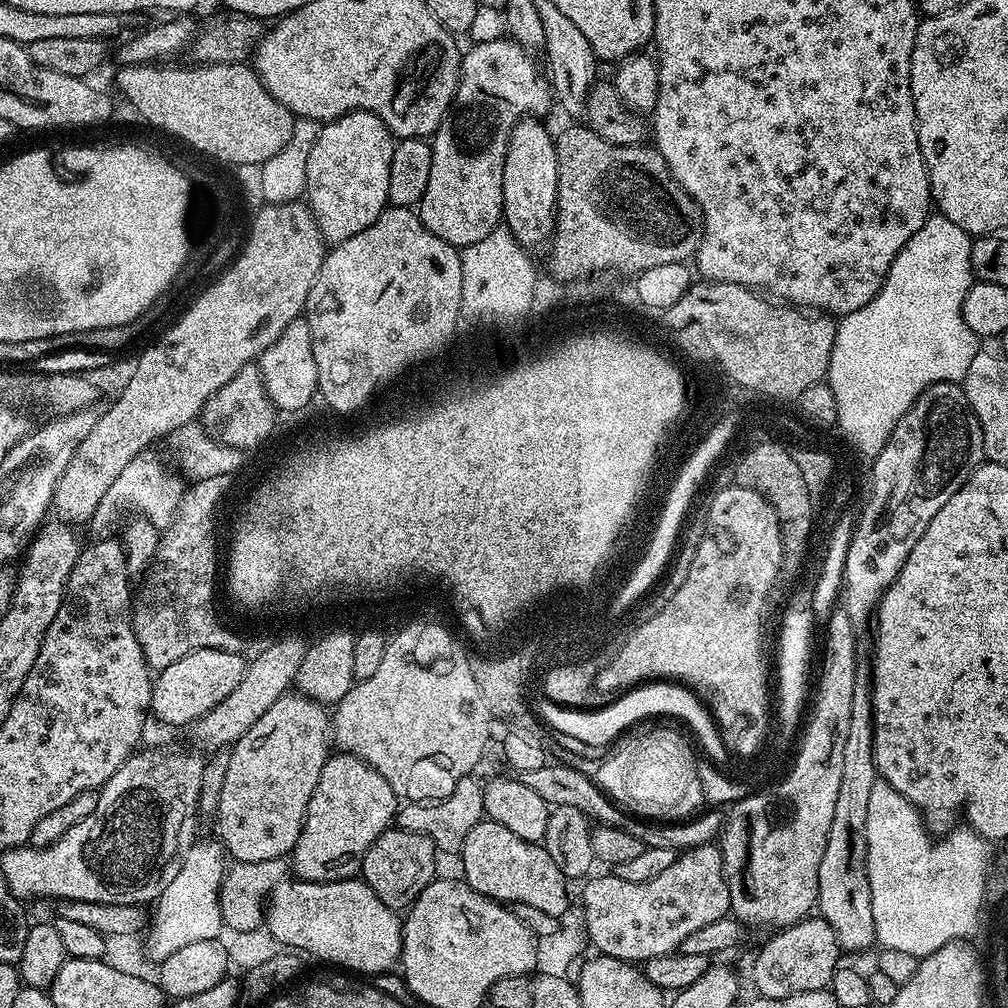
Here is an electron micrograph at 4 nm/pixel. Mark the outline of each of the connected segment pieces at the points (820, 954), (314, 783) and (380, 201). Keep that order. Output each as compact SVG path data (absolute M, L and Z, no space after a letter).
M805 918L792 924L788 928L781 928L775 933L773 940L768 940L764 944L764 949L756 956L756 961L752 964L752 980L756 983L756 988L761 997L766 999L784 999L790 995L801 994L807 991L824 990L831 985L832 976L836 973L838 965L841 963L842 949L840 943L836 941L834 930L822 918Z
M286 694L282 698L278 698L278 702L274 702L274 706L270 706L270 710L266 710L266 714L262 714L262 718L258 718L258 722L254 722L254 726L250 726L250 730L246 730L246 734L242 734L242 738L231 745L230 766L227 767L225 785L222 786L220 801L217 804L214 816L215 819L220 819L220 828L224 831L224 836L222 835L224 851L233 861L242 863L264 862L266 859L284 858L291 853L292 847L295 846L300 837L300 831L306 818L306 810L310 806L310 798L314 794L314 790L318 786L318 778L322 774L322 766L328 761L330 755L329 709L310 696L292 695Z
M347 112L337 120L327 121L318 134L318 142L314 142L314 150L310 153L310 162L306 166L306 203L312 209L318 230L324 235L329 245L341 244L346 238L354 238L354 234L366 230L389 207L390 194L390 158L394 158L397 137L372 112Z

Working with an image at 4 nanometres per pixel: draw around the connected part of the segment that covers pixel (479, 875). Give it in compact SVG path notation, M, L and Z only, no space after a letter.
M487 818L480 820L466 837L458 860L464 867L462 879L465 884L478 894L489 896L505 906L525 904L558 917L566 914L570 907L570 881L562 874L562 870L558 870L554 858L550 858L550 854L539 843L518 838L518 834L506 830L506 826L498 822Z

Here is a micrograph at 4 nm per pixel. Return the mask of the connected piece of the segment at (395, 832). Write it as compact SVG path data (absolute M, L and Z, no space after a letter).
M392 826L372 843L370 850L366 850L362 879L370 886L370 890L374 890L374 894L378 894L378 898L382 898L382 902L386 902L386 906L394 910L407 910L422 889L431 880L437 879L436 859L438 853L429 836Z

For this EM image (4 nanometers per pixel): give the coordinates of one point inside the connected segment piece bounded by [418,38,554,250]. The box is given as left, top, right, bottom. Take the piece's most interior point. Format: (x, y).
(499, 85)

